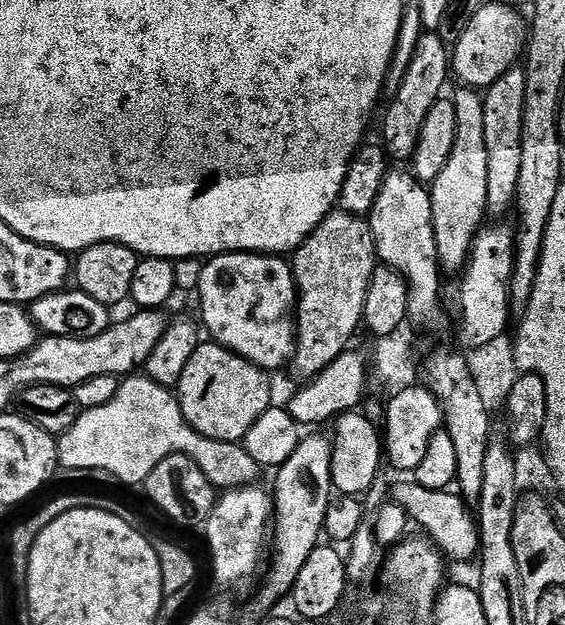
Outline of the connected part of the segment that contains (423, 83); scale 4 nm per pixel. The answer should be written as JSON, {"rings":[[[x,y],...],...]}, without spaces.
{"rings":[[[425,32],[414,48],[414,60],[406,68],[406,76],[398,92],[391,95],[388,111],[384,114],[384,139],[382,145],[388,151],[389,159],[396,164],[411,163],[418,148],[418,136],[422,136],[422,124],[426,124],[426,112],[434,108],[436,101],[445,93],[444,85],[450,79],[452,56],[450,47],[440,39],[439,33]]]}

